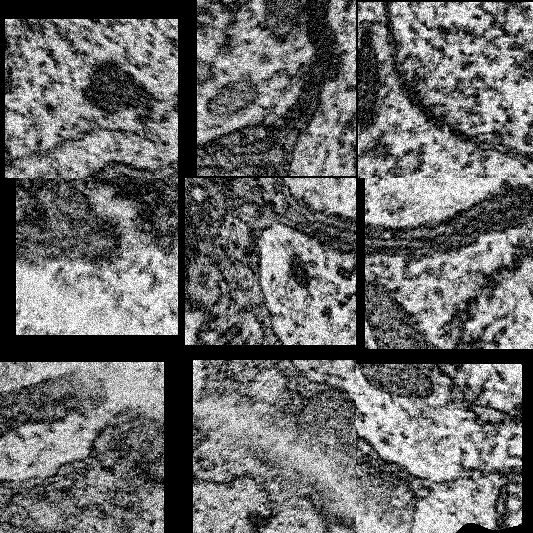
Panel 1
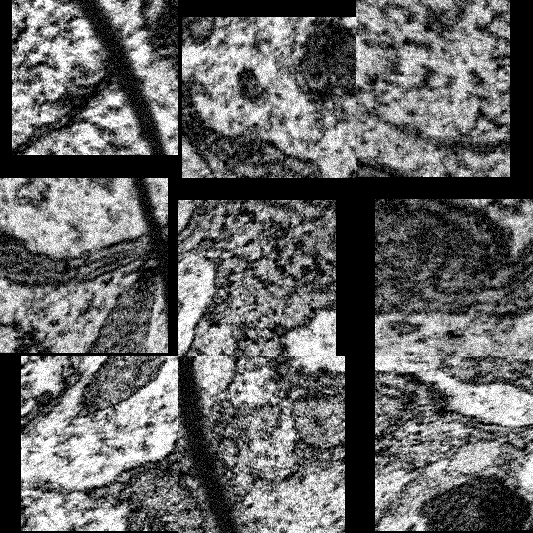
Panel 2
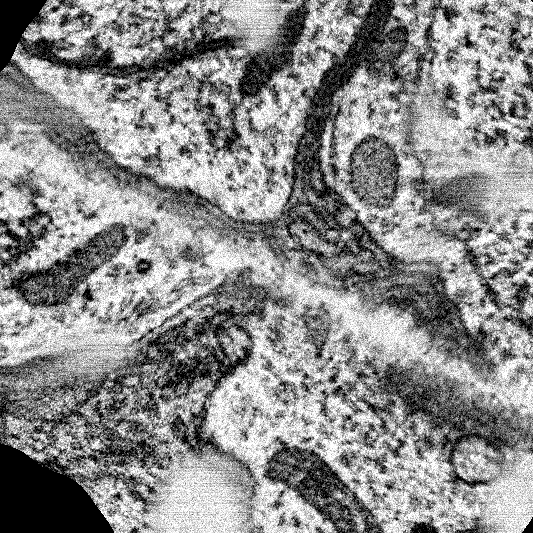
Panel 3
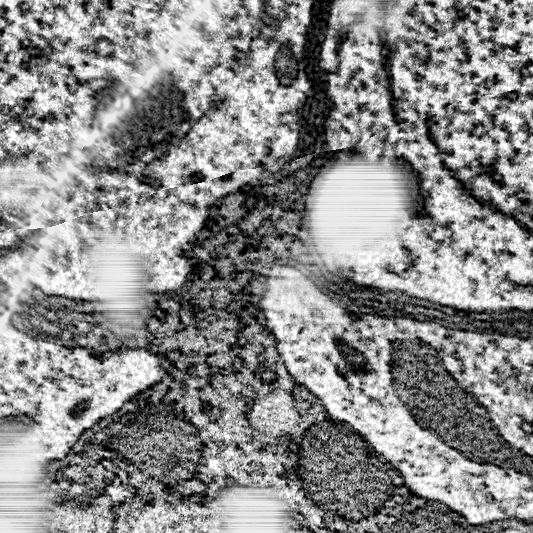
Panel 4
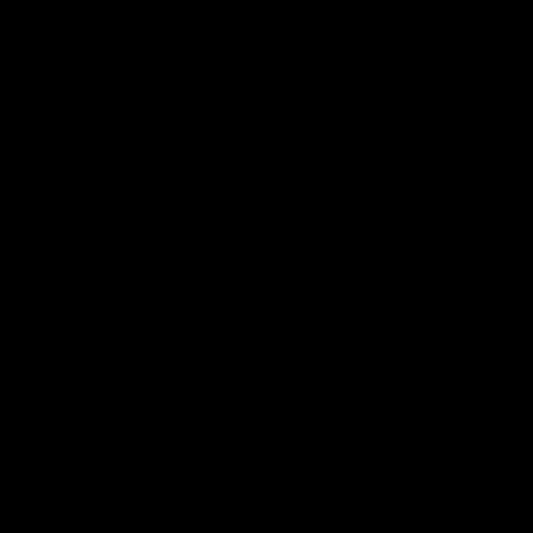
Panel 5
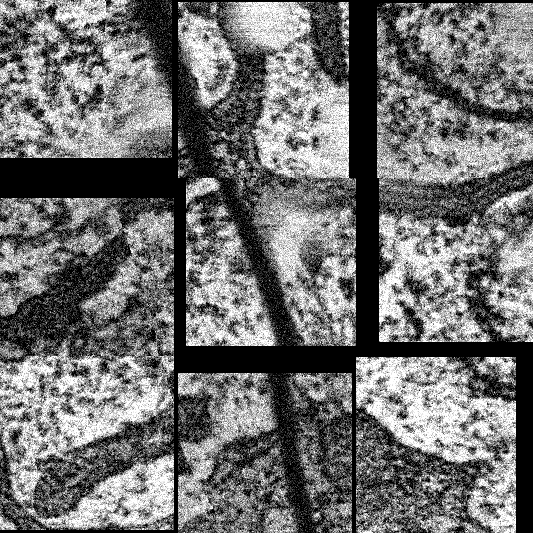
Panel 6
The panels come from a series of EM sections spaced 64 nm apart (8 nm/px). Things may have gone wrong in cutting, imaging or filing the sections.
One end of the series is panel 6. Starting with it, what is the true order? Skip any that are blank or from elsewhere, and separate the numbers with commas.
6, 3, 1, 2, 4

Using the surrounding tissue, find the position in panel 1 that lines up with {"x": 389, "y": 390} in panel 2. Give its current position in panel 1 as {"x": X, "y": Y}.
{"x": 123, "y": 418}

